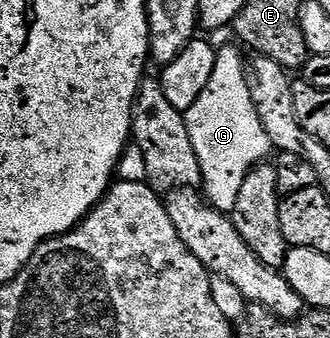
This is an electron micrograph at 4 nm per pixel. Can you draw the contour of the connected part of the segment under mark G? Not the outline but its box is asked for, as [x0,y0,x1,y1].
[183,46,271,212]

